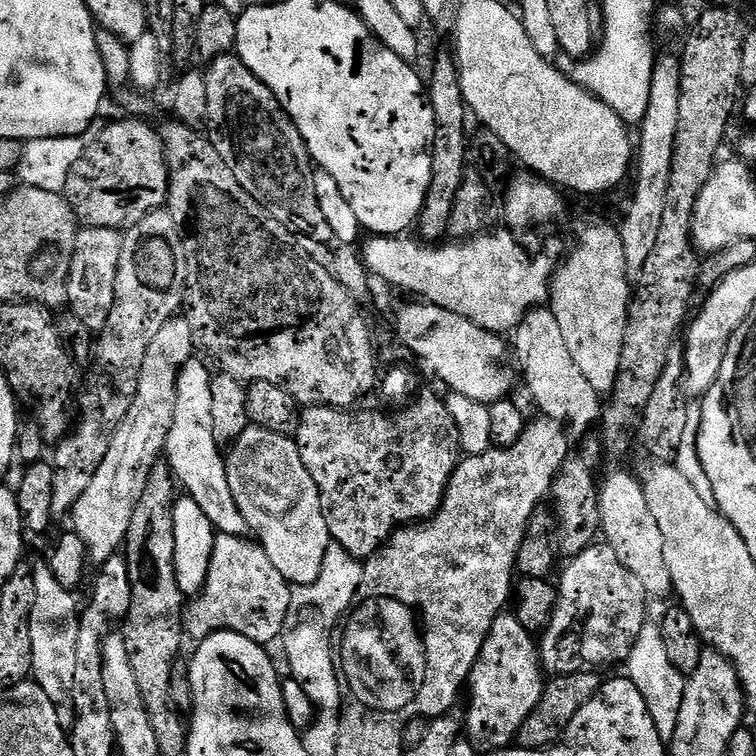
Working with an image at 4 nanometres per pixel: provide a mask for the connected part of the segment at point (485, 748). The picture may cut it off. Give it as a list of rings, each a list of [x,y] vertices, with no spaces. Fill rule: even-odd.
[[[515,614],[500,615],[482,646],[478,662],[472,668],[472,673],[468,675],[466,685],[468,717],[465,715],[462,720],[468,743],[473,744],[481,753],[496,754],[500,749],[509,747],[519,737],[522,722],[526,722],[526,718],[530,718],[534,706],[538,706],[544,693],[545,683],[546,676],[542,671],[540,649],[533,633],[528,632],[526,626],[522,626],[522,622],[518,622]]]

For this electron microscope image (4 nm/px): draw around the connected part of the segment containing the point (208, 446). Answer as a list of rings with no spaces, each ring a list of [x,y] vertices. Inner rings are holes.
[[[199,359],[188,360],[178,374],[174,426],[168,435],[166,463],[171,468],[177,485],[194,502],[198,502],[199,508],[205,512],[206,518],[210,518],[219,535],[247,537],[248,523],[246,518],[242,518],[242,510],[238,510],[238,502],[234,502],[234,494],[230,494],[230,482],[224,469],[225,457],[222,455],[221,445],[214,438],[210,398],[213,373],[208,372],[209,365]]]

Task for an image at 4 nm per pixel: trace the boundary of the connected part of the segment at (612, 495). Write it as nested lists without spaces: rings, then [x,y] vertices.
[[[612,472],[603,477],[600,484],[600,526],[606,543],[618,554],[618,562],[630,570],[642,582],[649,597],[664,596],[673,591],[670,570],[666,566],[666,558],[662,554],[662,530],[658,530],[658,522],[654,522],[654,514],[650,514],[650,506],[646,506],[644,485],[628,472]]]

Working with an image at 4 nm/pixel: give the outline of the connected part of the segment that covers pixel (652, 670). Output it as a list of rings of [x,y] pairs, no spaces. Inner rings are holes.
[[[645,622],[642,626],[642,634],[634,642],[626,661],[627,679],[638,686],[638,694],[646,698],[646,710],[650,710],[650,718],[654,718],[654,726],[658,726],[658,738],[668,746],[674,738],[674,730],[678,726],[678,710],[682,710],[682,698],[684,697],[685,676],[670,663],[670,657],[666,654],[666,645],[662,642],[662,630],[659,623]]]

